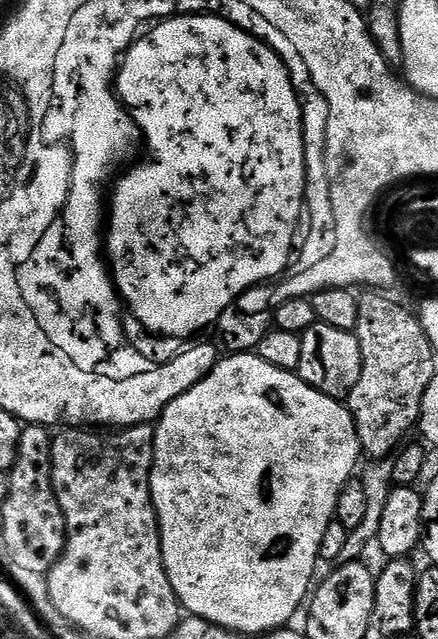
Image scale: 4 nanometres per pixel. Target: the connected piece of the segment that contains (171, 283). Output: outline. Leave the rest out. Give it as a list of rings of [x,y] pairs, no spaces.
[[[178,20],[160,28],[149,41],[144,41],[124,59],[123,79],[114,83],[114,91],[136,125],[139,135],[144,136],[148,157],[137,168],[132,168],[116,184],[112,192],[112,209],[106,212],[106,260],[110,265],[112,282],[118,283],[124,295],[131,301],[137,316],[148,328],[156,332],[175,333],[183,341],[200,332],[200,324],[208,320],[219,321],[220,315],[237,303],[243,292],[255,284],[275,281],[285,275],[292,256],[292,243],[296,240],[296,227],[306,212],[305,188],[307,186],[307,154],[304,152],[304,109],[296,86],[287,68],[273,59],[272,53],[260,44],[249,40],[249,33],[230,28],[220,20]]]

